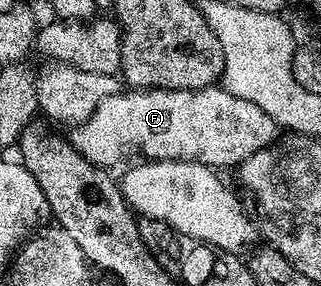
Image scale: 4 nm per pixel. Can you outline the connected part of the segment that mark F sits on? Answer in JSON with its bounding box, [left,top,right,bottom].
[67,84,279,168]

